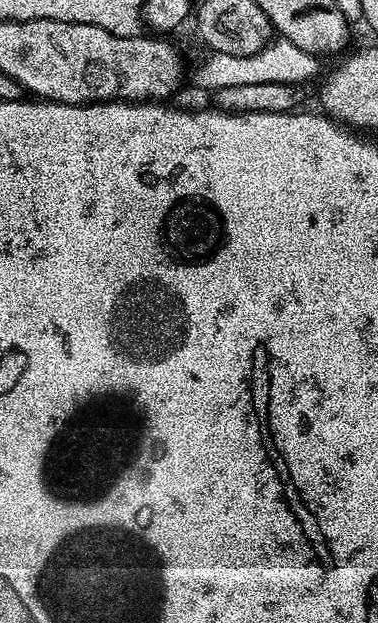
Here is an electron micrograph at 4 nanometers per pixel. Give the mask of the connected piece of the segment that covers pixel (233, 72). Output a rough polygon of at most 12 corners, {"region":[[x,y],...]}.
{"region":[[281,36],[255,55],[210,52],[194,70],[209,92],[244,84],[301,87],[315,55]]}

